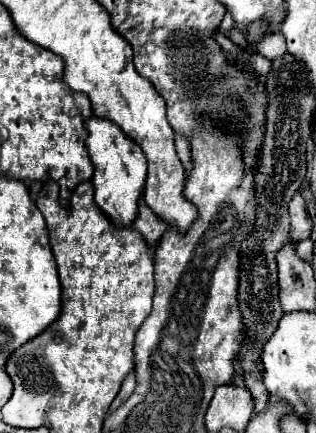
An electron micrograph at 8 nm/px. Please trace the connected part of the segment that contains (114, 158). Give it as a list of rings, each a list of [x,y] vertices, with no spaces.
[[[92,116],[86,122],[88,138],[86,148],[94,164],[94,200],[100,206],[100,210],[108,216],[108,220],[116,226],[130,226],[136,220],[138,214],[138,200],[144,192],[144,180],[146,180],[146,158],[140,146],[130,140],[114,122]]]

